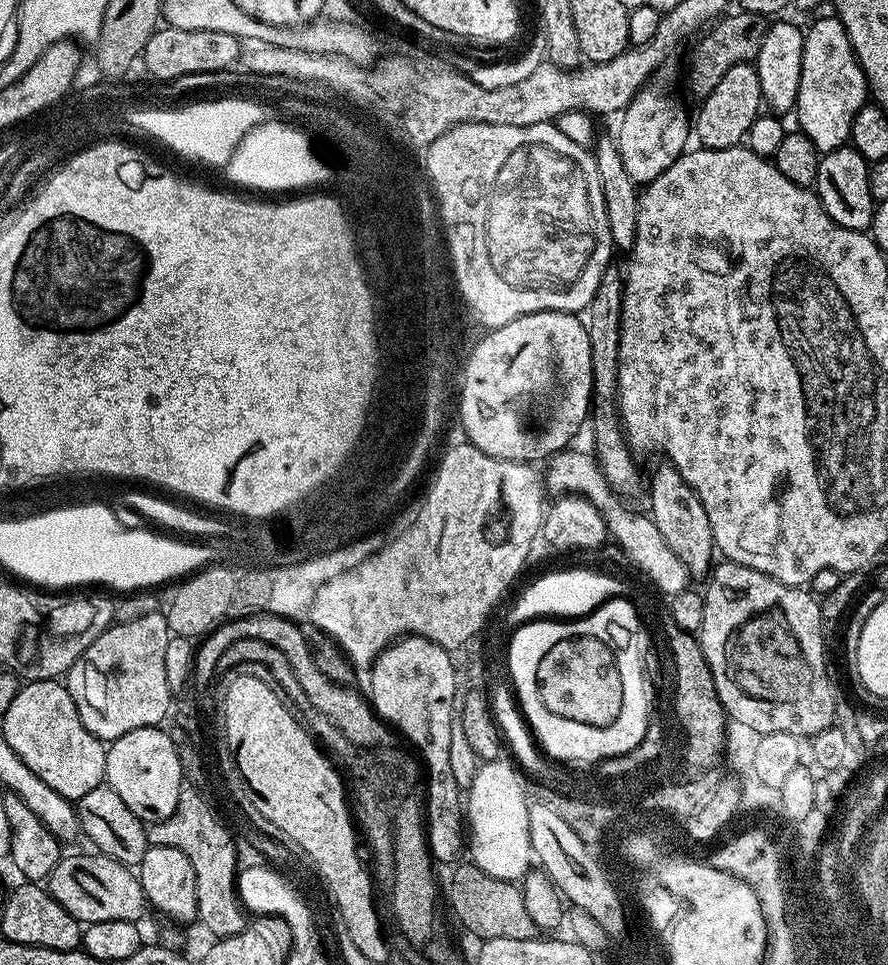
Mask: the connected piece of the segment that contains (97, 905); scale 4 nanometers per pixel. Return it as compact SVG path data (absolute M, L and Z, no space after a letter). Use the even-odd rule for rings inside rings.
M91 855L61 858L46 881L48 893L84 926L115 920L139 921L144 908L149 907L139 875L129 865L108 856Z

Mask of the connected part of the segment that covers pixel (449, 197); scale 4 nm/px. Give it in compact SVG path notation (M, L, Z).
M549 122L547 124L535 124L534 126L498 126L497 124L459 124L457 128L451 128L446 134L442 134L435 142L428 145L424 156L424 168L426 179L435 195L436 203L438 205L438 215L444 233L444 243L446 245L446 256L450 261L452 269L452 279L454 287L458 293L459 299L485 324L485 329L491 330L493 328L501 328L506 326L506 322L514 322L514 318L522 318L526 314L534 314L535 312L570 312L573 314L580 314L587 309L594 298L595 291L598 290L598 284L602 281L603 271L606 270L608 264L613 263L614 245L610 238L610 226L606 222L606 206L602 198L602 186L598 178L598 166L596 165L595 155L589 149L578 146L578 142L570 142L570 138L566 138L566 134L562 134L562 130L558 130L555 123Z

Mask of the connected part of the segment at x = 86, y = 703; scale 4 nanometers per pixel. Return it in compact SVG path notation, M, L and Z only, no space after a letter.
M157 610L154 614L146 614L146 618L134 618L134 622L122 622L121 624L113 623L111 628L107 628L107 630L76 659L74 666L68 669L66 673L66 687L68 693L74 698L76 709L82 718L82 722L86 726L86 730L93 732L99 740L111 742L130 730L155 728L165 723L163 720L168 716L168 707L171 706L172 696L174 696L174 690L166 682L166 642L168 641L169 635L168 617L160 610Z

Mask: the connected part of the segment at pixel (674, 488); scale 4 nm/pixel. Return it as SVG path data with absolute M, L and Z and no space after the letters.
M671 462L664 465L652 476L652 509L650 515L654 526L666 538L666 546L682 558L682 562L688 567L689 577L707 577L714 567L714 541L710 530L710 518L706 514L706 506L702 506L700 495L690 487L686 478Z

